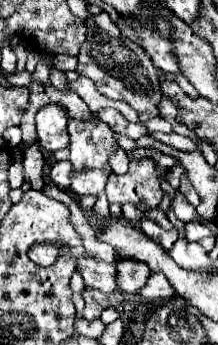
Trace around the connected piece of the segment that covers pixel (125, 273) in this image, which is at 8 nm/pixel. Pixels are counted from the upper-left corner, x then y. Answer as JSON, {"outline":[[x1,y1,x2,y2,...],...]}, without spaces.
{"outline":[[116,262,116,284,122,292,136,294,136,290,140,290,140,286,148,280,148,272,148,266,140,262]]}

